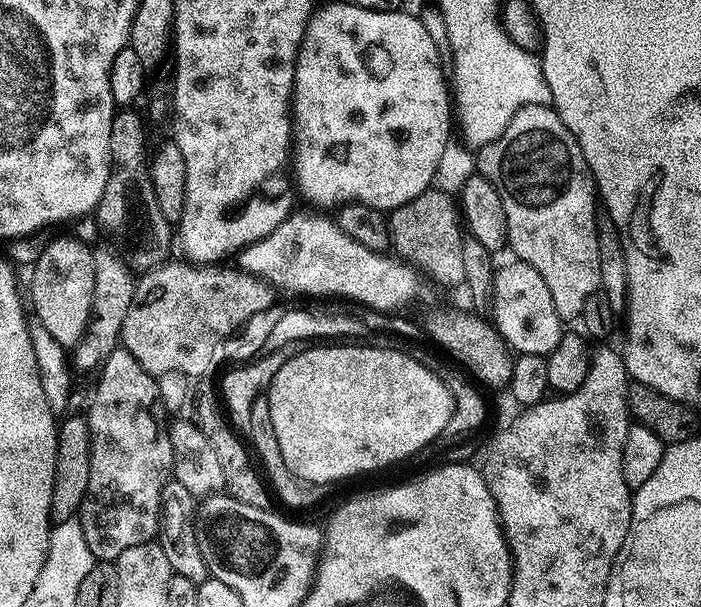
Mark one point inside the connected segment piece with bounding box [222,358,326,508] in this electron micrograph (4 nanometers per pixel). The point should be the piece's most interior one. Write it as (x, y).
(248, 382)

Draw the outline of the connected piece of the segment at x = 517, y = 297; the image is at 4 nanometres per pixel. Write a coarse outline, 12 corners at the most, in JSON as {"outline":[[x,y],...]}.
{"outline":[[495,269],[494,327],[513,353],[547,358],[566,335],[542,274]]}

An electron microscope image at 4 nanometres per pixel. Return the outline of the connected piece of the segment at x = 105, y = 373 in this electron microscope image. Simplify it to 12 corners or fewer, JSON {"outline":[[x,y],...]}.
{"outline":[[99,365],[78,519],[98,562],[157,539],[176,459],[157,377]]}

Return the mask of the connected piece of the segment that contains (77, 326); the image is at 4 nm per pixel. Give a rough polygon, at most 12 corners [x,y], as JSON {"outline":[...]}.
{"outline":[[45,247],[30,308],[64,350],[92,323],[93,249]]}

